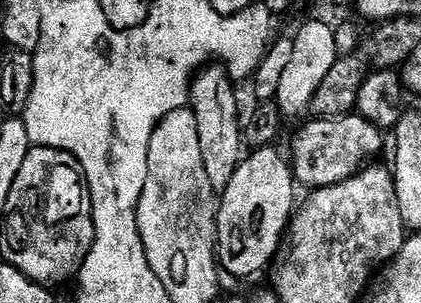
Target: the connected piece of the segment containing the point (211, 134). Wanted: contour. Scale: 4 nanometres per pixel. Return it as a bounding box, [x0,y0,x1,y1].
[190,66,244,193]

